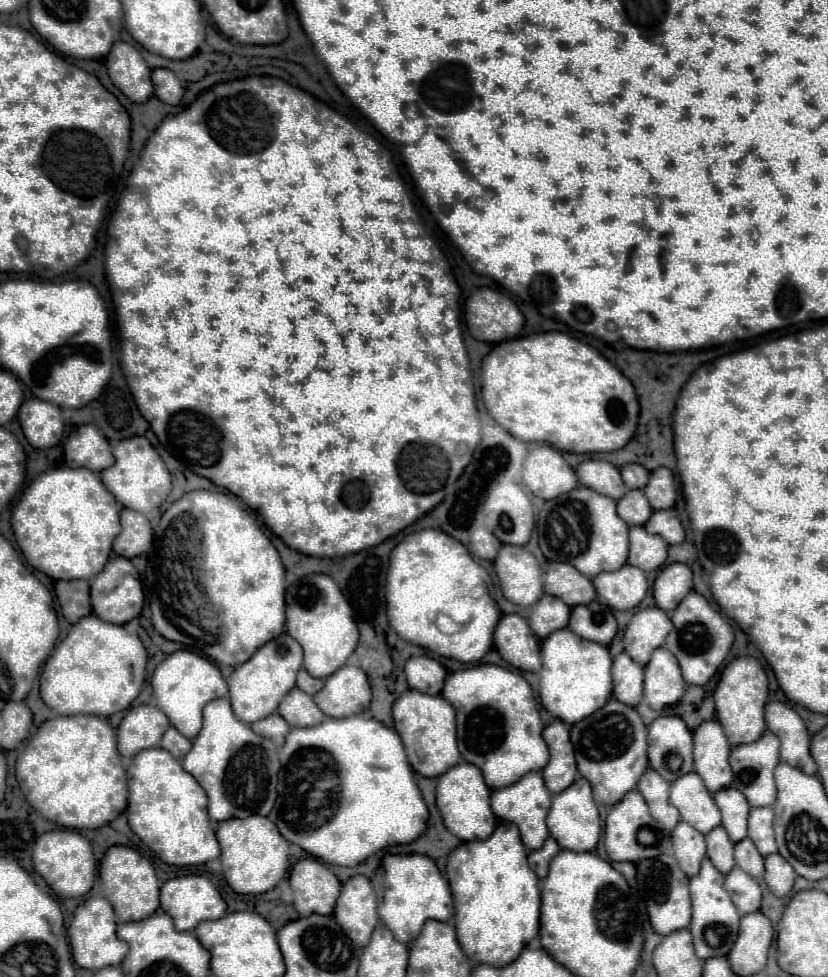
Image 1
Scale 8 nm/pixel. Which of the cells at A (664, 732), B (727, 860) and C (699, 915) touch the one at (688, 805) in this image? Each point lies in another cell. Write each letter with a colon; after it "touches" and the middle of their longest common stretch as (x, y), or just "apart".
A: touches (681, 775)
B: touches (712, 828)
C: apart

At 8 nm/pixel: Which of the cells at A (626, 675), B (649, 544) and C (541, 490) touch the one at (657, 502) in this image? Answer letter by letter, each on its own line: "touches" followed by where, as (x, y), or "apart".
A: apart
B: apart
C: apart

